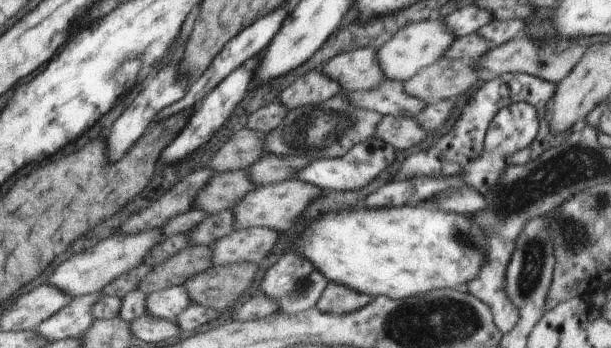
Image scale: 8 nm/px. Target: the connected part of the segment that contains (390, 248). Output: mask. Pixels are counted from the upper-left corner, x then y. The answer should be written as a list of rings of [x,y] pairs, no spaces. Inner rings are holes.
[[[425,203],[323,215],[303,233],[301,239],[297,239],[295,247],[296,252],[327,276],[329,282],[337,282],[375,298],[387,296],[398,300],[447,288],[468,291],[468,283],[477,277],[488,255],[488,237],[471,215],[446,212]]]

